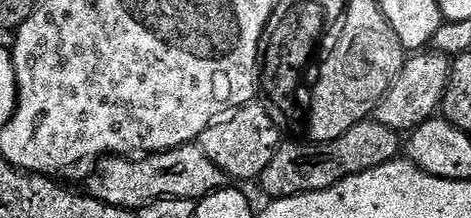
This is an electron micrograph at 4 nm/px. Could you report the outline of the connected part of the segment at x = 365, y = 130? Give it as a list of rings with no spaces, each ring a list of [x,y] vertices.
[[[375,117],[352,125],[341,137],[326,143],[293,142],[297,143],[282,142],[275,157],[271,157],[271,165],[267,165],[267,169],[263,169],[261,174],[259,186],[269,194],[270,200],[331,189],[347,177],[367,173],[367,169],[375,169],[384,163],[392,163],[403,151],[403,139],[399,132],[387,129],[387,125],[383,125]]]

